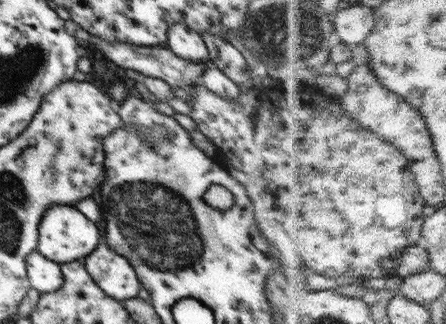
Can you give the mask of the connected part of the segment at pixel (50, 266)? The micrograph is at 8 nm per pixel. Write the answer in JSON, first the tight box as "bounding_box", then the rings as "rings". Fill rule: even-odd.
{"bounding_box":[26,251,64,293],"rings":[[[32,251],[26,257],[26,272],[30,286],[40,293],[57,291],[64,282],[60,263],[43,257],[38,251]]]}

